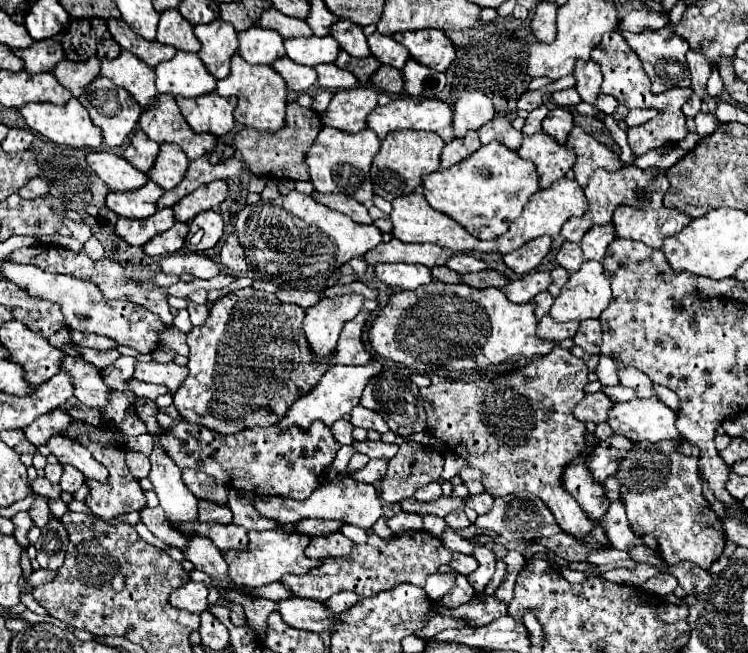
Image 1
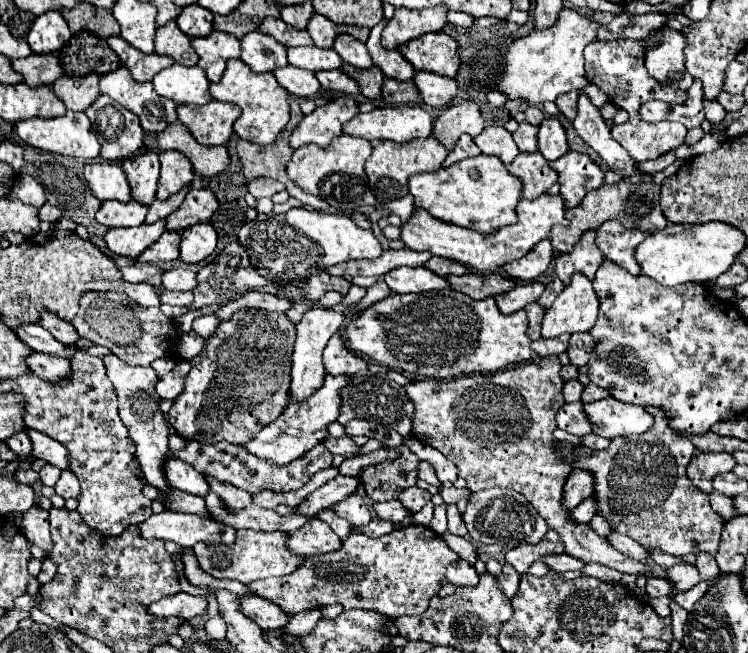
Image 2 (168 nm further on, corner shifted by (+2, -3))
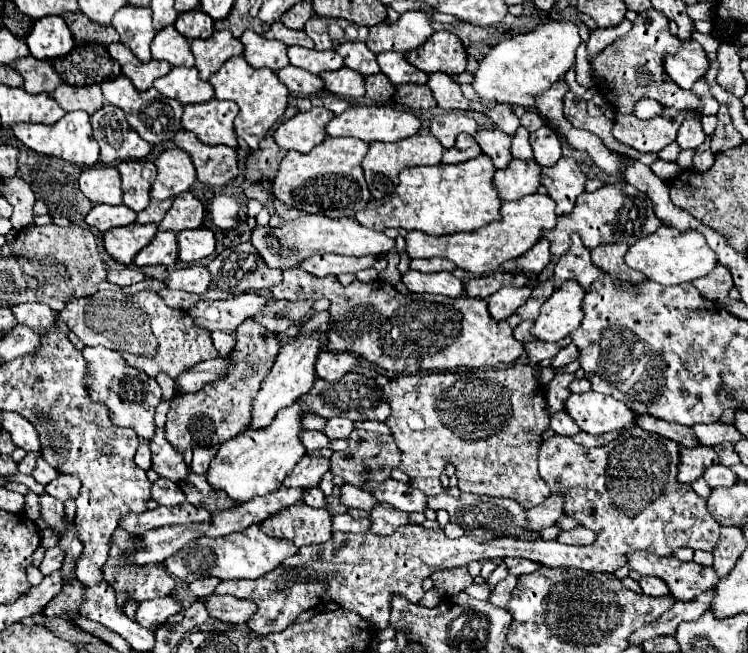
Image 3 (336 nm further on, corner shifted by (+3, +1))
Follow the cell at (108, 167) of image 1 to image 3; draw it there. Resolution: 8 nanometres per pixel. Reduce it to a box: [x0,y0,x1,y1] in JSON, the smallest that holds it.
[80,166,122,204]

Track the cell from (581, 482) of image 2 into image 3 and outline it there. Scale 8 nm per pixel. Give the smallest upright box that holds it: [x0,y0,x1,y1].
[526,494,564,534]

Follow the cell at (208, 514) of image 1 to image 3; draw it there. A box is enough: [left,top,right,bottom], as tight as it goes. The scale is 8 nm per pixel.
[152,478,186,506]

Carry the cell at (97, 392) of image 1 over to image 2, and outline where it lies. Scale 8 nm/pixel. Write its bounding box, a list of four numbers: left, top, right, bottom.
[27,352,71,384]

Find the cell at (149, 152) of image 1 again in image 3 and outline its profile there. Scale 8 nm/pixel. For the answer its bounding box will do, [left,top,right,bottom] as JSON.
[116,162,156,212]

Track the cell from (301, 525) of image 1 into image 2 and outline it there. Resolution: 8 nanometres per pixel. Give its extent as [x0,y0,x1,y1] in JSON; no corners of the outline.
[205,492,311,534]

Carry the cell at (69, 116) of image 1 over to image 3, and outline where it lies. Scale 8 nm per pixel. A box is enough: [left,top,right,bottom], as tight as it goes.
[14,110,98,166]

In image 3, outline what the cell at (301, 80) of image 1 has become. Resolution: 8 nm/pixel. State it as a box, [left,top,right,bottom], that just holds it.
[278,66,324,96]

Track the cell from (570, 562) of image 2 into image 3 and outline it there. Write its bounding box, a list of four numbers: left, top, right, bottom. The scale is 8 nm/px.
[504,558,538,576]

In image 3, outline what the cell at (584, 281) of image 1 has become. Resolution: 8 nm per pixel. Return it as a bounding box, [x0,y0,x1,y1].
[530,282,584,342]

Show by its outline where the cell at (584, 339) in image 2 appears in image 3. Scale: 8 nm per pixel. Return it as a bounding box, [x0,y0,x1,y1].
[552,344,578,368]

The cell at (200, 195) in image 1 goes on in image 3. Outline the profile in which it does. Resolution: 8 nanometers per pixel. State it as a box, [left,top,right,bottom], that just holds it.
[158,192,204,232]

